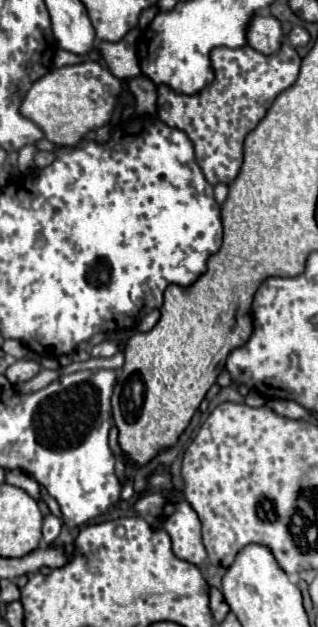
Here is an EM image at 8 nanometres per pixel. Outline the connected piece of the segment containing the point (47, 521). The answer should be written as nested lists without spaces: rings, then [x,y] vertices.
[[[48,513],[48,515],[44,517],[44,527],[42,527],[44,543],[52,543],[52,541],[60,535],[60,529],[62,529],[62,521],[60,521],[56,515]]]

